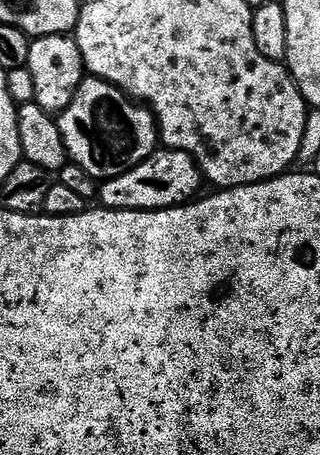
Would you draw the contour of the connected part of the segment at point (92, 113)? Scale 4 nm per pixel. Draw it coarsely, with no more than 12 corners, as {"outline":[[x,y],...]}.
{"outline":[[85,77],[58,115],[69,159],[97,180],[158,149],[156,116]]}

